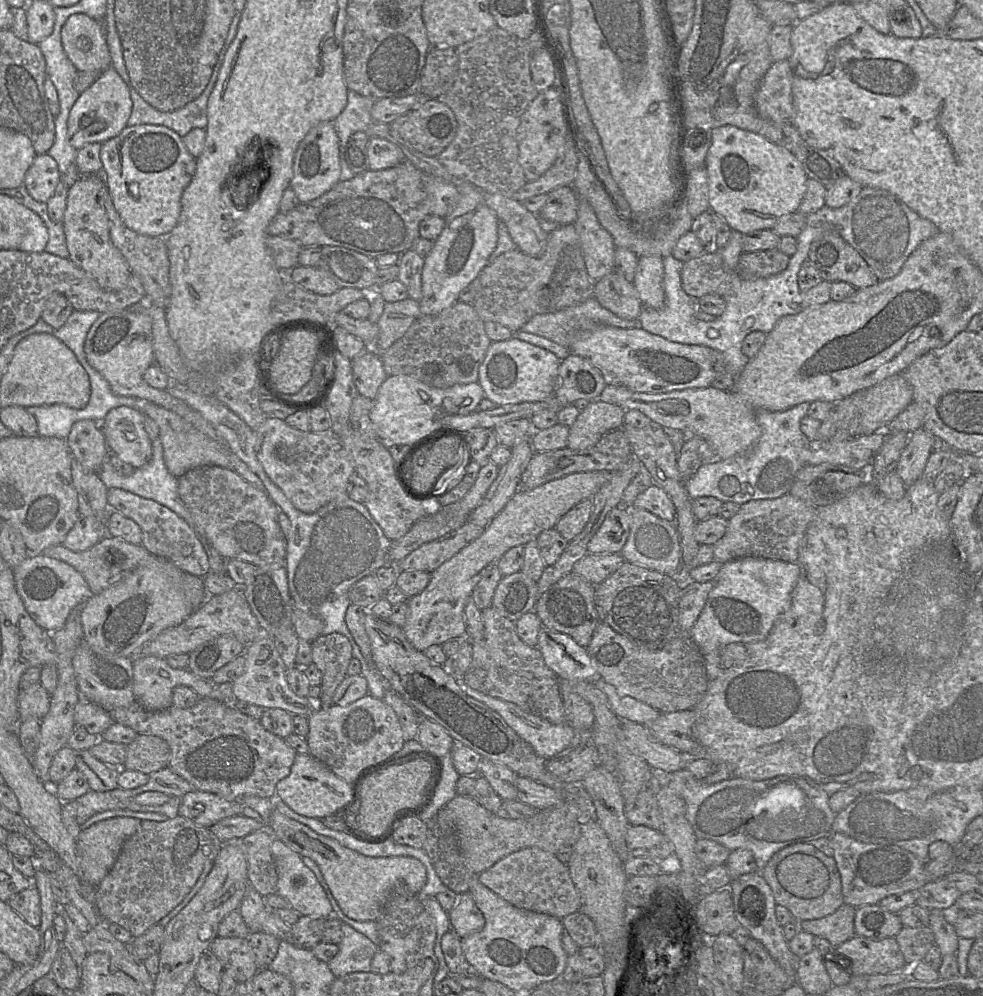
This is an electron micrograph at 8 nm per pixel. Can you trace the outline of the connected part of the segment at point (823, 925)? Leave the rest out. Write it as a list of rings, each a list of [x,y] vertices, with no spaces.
[[[843,904],[834,913],[816,920],[801,921],[801,930],[815,937],[826,939],[837,947],[855,936],[856,908]]]

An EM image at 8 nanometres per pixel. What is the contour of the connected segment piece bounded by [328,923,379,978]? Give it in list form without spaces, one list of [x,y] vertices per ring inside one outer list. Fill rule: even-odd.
[[[343,924],[343,937],[339,952],[328,966],[336,978],[355,972],[371,972],[371,962],[379,950],[367,936]]]

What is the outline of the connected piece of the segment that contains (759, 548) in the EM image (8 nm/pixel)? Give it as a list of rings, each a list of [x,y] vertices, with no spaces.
[[[791,494],[775,499],[750,500],[740,505],[738,512],[727,520],[725,534],[713,545],[713,559],[721,564],[745,557],[794,563],[816,508]]]

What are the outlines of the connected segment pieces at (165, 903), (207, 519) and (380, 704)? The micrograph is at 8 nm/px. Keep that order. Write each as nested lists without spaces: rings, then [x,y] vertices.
[[[176,816],[175,818],[169,818],[166,821],[157,822],[157,821],[148,821],[142,820],[137,831],[131,835],[123,843],[120,853],[108,872],[108,874],[102,879],[99,885],[96,887],[95,891],[95,905],[101,917],[105,923],[116,923],[123,928],[127,929],[133,938],[142,935],[147,929],[157,924],[163,917],[170,913],[185,896],[191,891],[191,889],[196,884],[200,874],[203,871],[204,865],[206,862],[214,861],[218,855],[223,843],[221,843],[218,838],[210,830],[210,827],[203,827],[195,824],[192,820],[182,816]]]
[[[202,466],[191,469],[178,478],[178,495],[202,529],[208,542],[226,560],[236,559],[263,567],[284,565],[286,539],[281,531],[278,512],[280,511],[268,494],[259,491],[232,470],[219,466]]]
[[[370,694],[342,707],[332,705],[313,712],[308,719],[306,742],[310,755],[324,763],[348,784],[370,764],[399,752],[405,743],[403,730],[394,710],[383,699]]]

